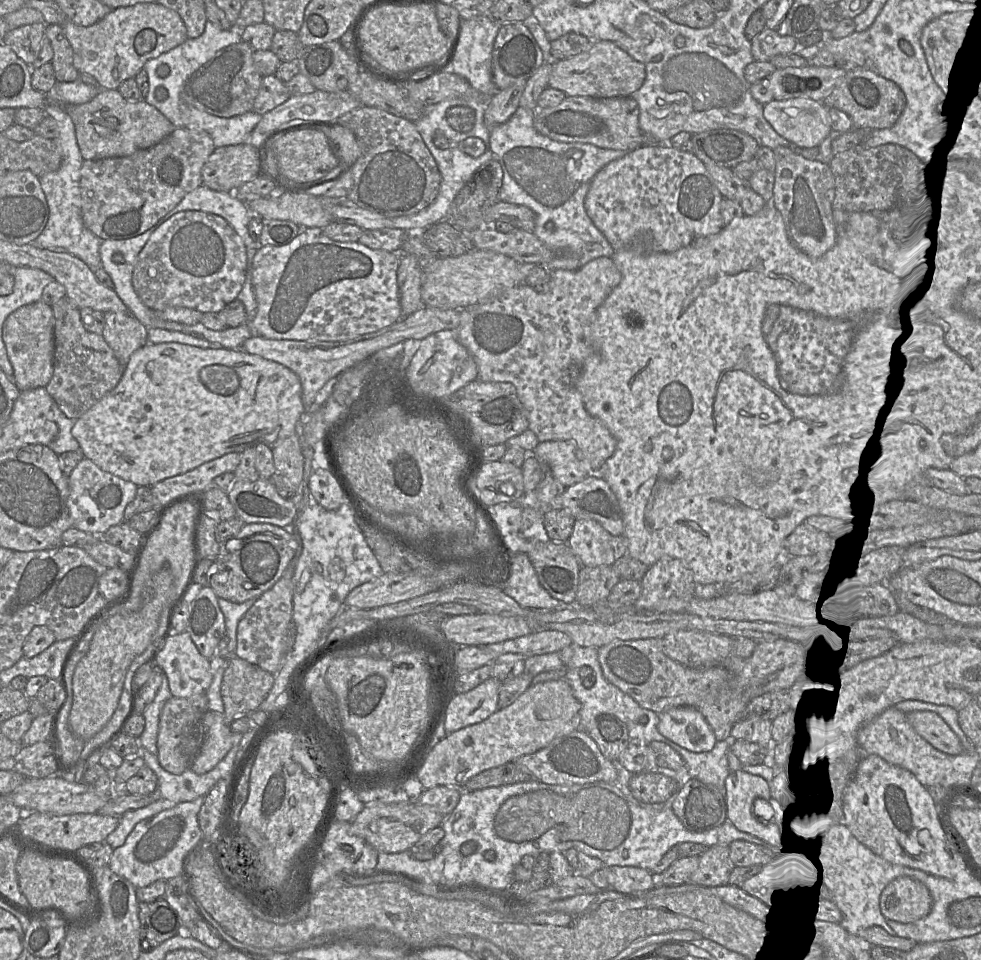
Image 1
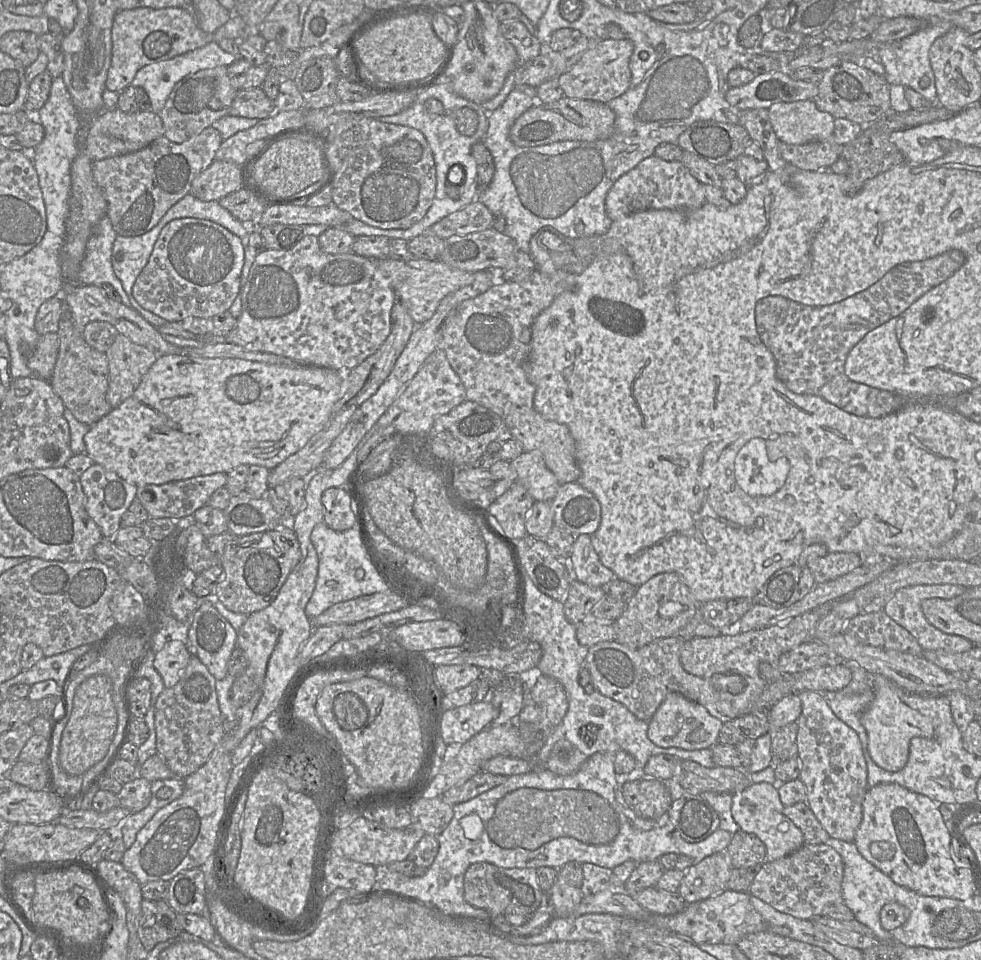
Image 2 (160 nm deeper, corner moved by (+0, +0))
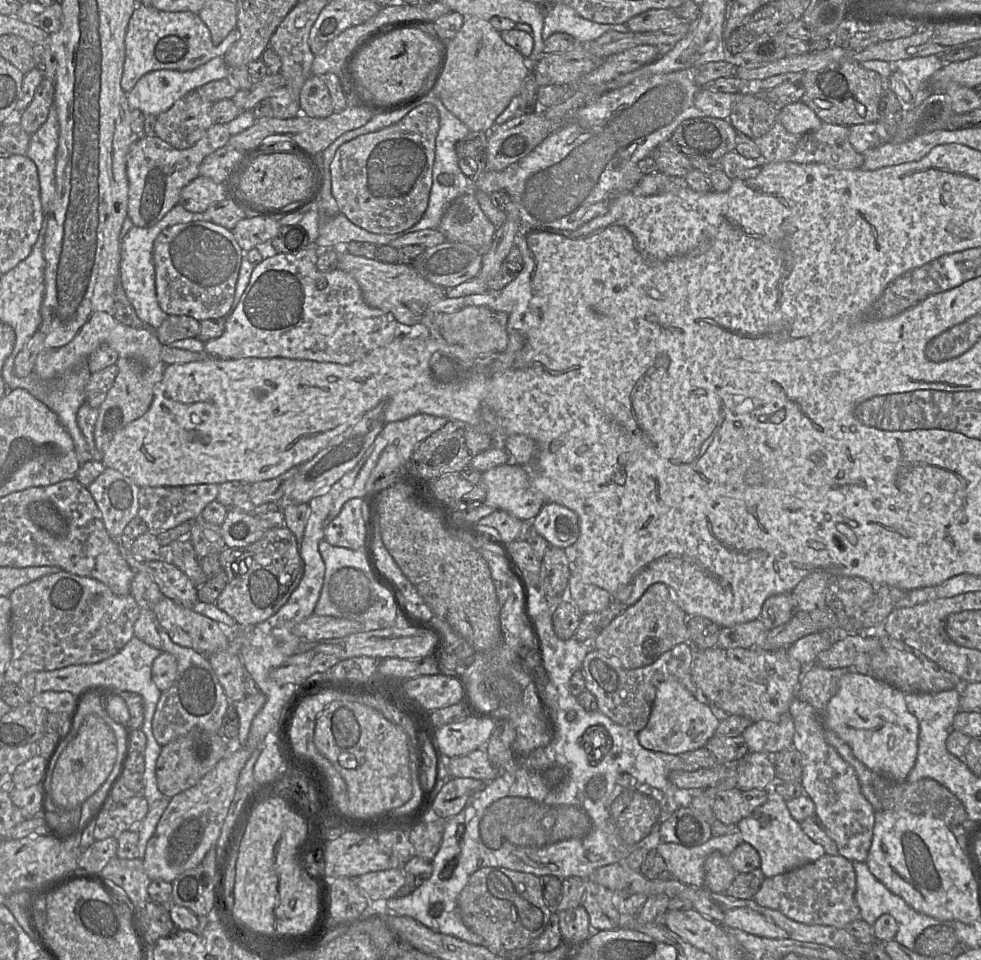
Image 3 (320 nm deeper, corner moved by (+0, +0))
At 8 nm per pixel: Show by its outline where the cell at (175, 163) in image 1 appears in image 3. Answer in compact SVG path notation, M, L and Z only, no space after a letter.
M213 124L199 141L186 149L177 149L157 135L139 137L126 158L128 217L134 226L147 228L159 222L179 203L182 189L199 176L203 160L226 145L231 136L226 124Z

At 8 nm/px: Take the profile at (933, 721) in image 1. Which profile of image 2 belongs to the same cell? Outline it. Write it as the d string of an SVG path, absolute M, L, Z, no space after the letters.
M882 675L871 676L874 698L861 718L868 735L868 752L880 768L896 772L907 763L911 739L914 737L931 738L934 735L934 726L929 717L901 701L898 695L899 687L892 681Z

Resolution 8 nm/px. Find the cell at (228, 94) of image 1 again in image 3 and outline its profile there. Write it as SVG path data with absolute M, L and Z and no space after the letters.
M197 89L190 91L178 99L166 112L157 116L156 135L177 149L186 149L193 146L214 124L211 117L213 104L213 102L203 99Z

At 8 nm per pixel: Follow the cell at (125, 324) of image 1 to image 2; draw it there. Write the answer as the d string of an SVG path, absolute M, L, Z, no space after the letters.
M120 333L105 354L109 363L106 399L114 409L132 396L158 356Z

